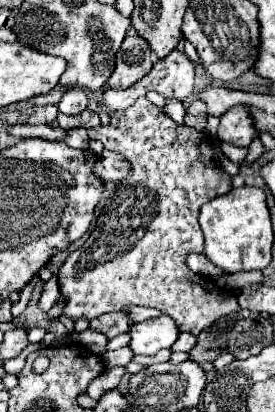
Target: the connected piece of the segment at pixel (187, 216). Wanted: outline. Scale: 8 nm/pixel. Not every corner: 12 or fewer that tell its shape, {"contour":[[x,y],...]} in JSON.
{"contour":[[147,98],[89,130],[131,172],[59,270],[63,314],[149,306],[197,336],[237,312],[191,272],[233,188]]}

